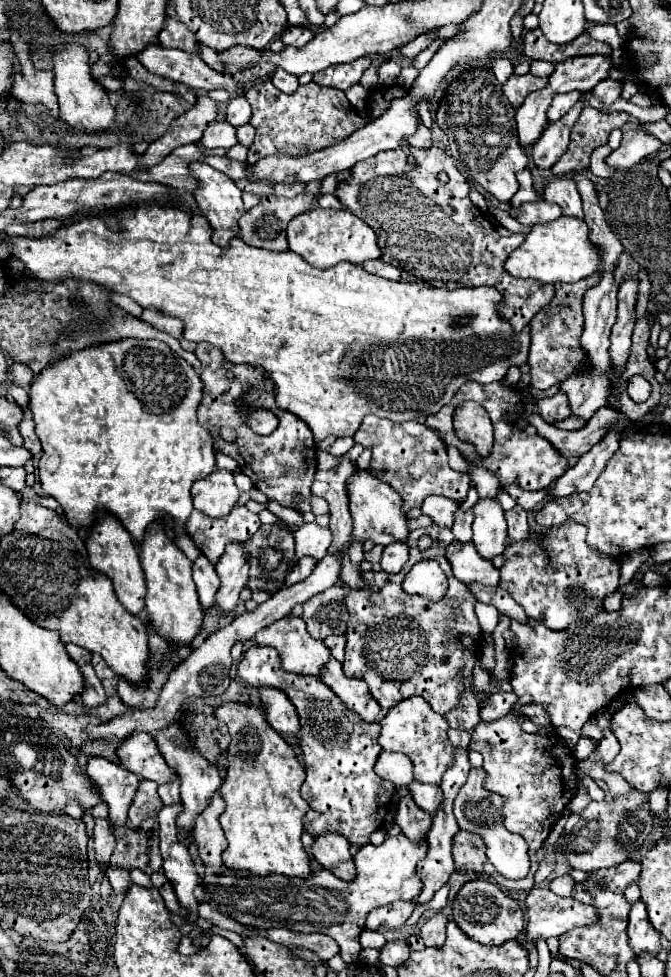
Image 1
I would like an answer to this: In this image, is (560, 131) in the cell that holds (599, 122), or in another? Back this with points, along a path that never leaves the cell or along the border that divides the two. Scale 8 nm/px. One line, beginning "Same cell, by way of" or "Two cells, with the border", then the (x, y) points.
Two cells, with the border (550, 169), (554, 166), (554, 163), (558, 162), (559, 156), (562, 156), (564, 151), (566, 151), (570, 142), (572, 127), (586, 105)

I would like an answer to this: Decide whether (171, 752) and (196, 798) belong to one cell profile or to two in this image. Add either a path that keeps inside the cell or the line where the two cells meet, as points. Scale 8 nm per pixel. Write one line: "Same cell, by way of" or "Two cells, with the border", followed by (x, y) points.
Same cell, by way of (200, 796)

